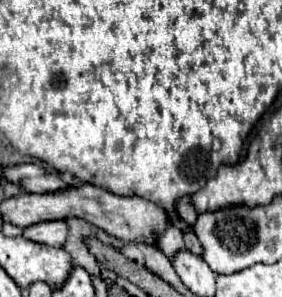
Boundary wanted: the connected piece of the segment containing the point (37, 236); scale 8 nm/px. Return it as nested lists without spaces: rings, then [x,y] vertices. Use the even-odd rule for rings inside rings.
[[[63,220],[39,222],[39,224],[27,226],[23,230],[23,238],[33,240],[33,242],[41,242],[47,246],[63,246],[65,236],[67,236],[67,224]]]

